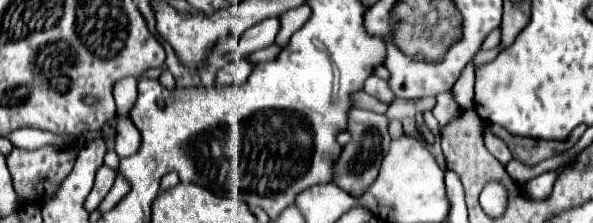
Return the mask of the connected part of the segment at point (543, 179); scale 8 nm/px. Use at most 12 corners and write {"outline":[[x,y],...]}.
{"outline":[[549,171],[525,183],[527,197],[545,201],[557,171]]}

